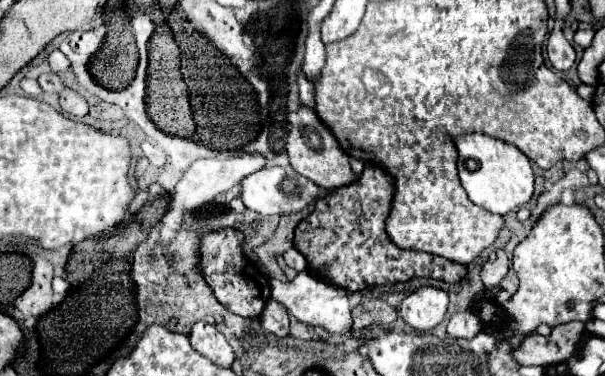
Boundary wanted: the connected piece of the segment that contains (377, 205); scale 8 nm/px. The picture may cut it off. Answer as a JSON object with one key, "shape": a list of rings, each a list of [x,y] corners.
{"shape":[[[366,162],[358,182],[332,190],[316,200],[314,210],[298,224],[294,238],[294,248],[298,248],[298,252],[308,260],[310,276],[344,290],[364,290],[370,286],[406,282],[412,276],[426,276],[452,284],[462,280],[466,274],[462,264],[426,252],[400,250],[392,244],[384,224],[392,208],[394,188],[392,176],[380,164]]]}

